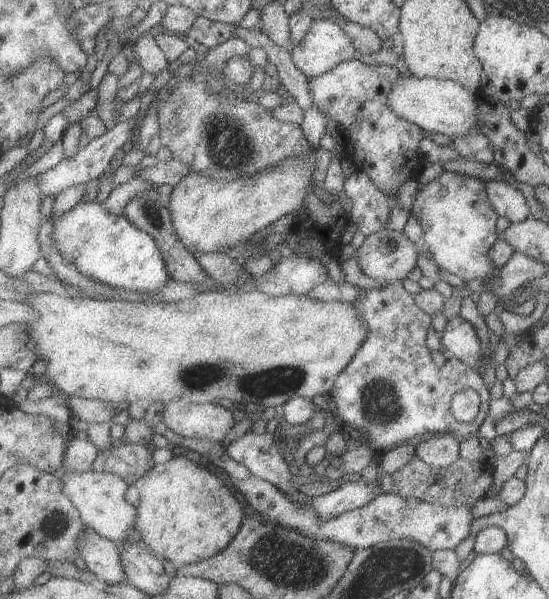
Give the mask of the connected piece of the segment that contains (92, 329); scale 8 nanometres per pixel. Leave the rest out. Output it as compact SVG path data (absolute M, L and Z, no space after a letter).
M202 291L194 298L180 302L141 302L119 301L119 300L99 300L98 298L65 297L52 293L39 293L31 295L27 307L37 309L41 313L41 319L29 329L33 331L33 337L37 341L37 353L39 359L45 360L47 370L45 377L48 382L63 393L66 397L77 396L90 400L105 400L110 403L121 403L121 401L135 401L135 403L149 404L154 401L163 401L168 404L175 400L189 400L193 403L228 403L235 402L236 406L243 408L246 412L259 410L265 407L280 408L293 397L307 397L312 399L315 395L328 396L332 386L335 385L337 376L343 371L361 343L367 339L369 329L366 323L361 323L361 317L355 311L353 302L343 301L317 301L301 295L282 295L279 297L269 297L267 293L252 291L245 295L225 295L221 292Z

